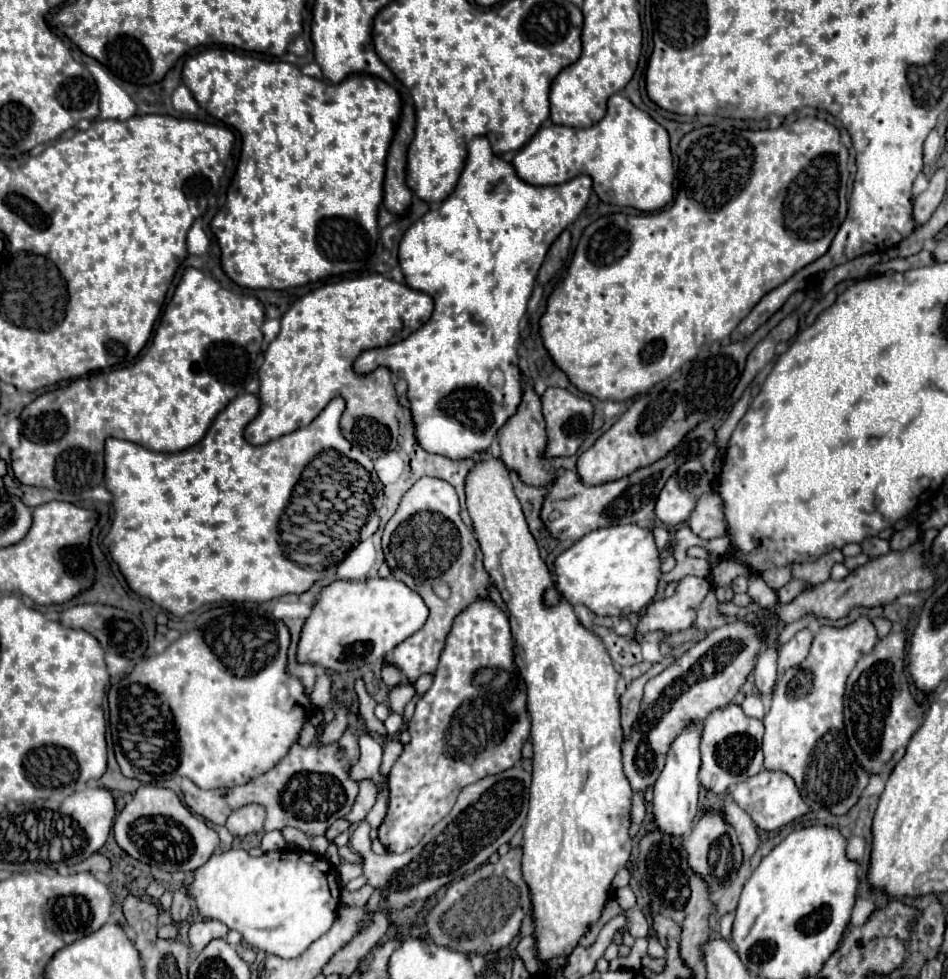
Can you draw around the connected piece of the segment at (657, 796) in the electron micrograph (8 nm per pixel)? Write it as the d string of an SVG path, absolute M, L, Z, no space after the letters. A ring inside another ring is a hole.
M688 725L680 737L672 743L668 757L666 757L666 767L660 773L656 785L654 785L654 801L652 801L652 813L654 813L654 823L660 833L670 835L670 837L684 837L690 833L692 821L698 813L698 767L700 767L700 733L702 729L696 725Z

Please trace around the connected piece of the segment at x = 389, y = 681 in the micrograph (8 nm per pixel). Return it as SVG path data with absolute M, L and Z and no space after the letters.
M384 665L382 667L382 679L388 687L396 687L396 685L402 683L402 673L392 665Z

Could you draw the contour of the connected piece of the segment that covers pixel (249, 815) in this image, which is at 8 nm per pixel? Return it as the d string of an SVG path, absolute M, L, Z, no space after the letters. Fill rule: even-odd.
M250 803L250 805L234 809L226 821L226 827L230 833L234 833L238 837L246 837L246 835L262 831L264 817L266 817L264 807Z

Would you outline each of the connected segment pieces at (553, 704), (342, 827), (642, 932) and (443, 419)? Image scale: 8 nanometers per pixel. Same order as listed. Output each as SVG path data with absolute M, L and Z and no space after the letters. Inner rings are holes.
M482 453L482 457L476 461L476 465L468 471L466 475L466 483L464 483L464 491L466 491L466 507L468 507L468 515L472 519L474 525L474 535L480 543L480 549L484 553L484 567L488 571L488 575L492 577L496 589L502 593L502 599L506 601L508 609L510 609L510 627L512 627L512 635L514 635L514 659L516 665L520 669L520 675L526 681L528 687L528 713L532 719L532 745L534 745L534 771L532 771L532 787L530 787L530 809L528 809L528 817L526 817L526 831L524 831L524 857L522 857L522 875L524 881L530 887L532 893L532 905L534 905L534 923L536 923L536 951L538 957L542 961L550 961L552 957L560 957L560 955L570 955L572 949L578 945L578 939L588 931L588 925L592 925L598 917L600 917L600 909L604 907L604 903L608 901L608 897L612 895L610 885L612 879L616 875L616 871L620 867L626 865L626 861L630 859L630 849L632 849L632 839L628 835L628 827L630 827L630 807L632 807L632 789L630 783L624 775L622 769L622 727L620 727L620 703L616 697L616 683L620 679L620 673L612 667L610 663L610 655L606 653L604 643L600 641L598 635L594 635L590 629L582 627L572 611L572 605L568 605L566 601L560 601L556 607L544 607L542 603L542 593L544 589L548 589L548 585L552 585L552 577L550 571L546 567L546 563L540 559L538 553L538 545L532 537L532 533L528 531L520 501L514 493L510 475L506 465L502 463L502 459L492 457L490 453Z
M338 819L338 821L334 821L330 827L328 827L328 831L326 831L326 839L330 841L330 847L328 847L328 857L330 855L334 855L336 857L336 853L334 853L334 837L338 835L338 833L342 833L342 831L346 831L350 827L350 821L346 821L346 819Z
M626 909L622 913L628 917L626 929L632 937L648 937L648 923L646 923L646 917L640 909Z
M476 137L474 141L468 143L466 147L466 163L464 163L464 171L454 187L454 191L442 201L442 205L436 211L428 211L424 217L420 217L418 221L414 221L408 231L404 233L402 241L400 241L400 249L398 249L398 261L400 261L400 269L404 273L406 283L412 289L420 289L424 293L428 293L434 299L434 313L428 319L428 323L424 323L422 329L414 331L410 337L406 337L400 343L388 345L388 347L376 347L376 349L368 349L364 353L358 355L358 359L354 361L354 371L358 375L362 373L370 373L376 367L388 367L394 375L400 375L402 379L406 379L408 383L408 401L410 401L410 411L412 411L412 421L414 421L414 429L416 429L416 441L418 445L428 451L428 453L444 453L444 457L472 457L480 451L488 451L490 443L494 441L500 425L504 425L504 421L508 421L508 417L512 413L516 413L516 405L520 403L520 369L518 369L518 355L516 355L516 347L520 343L520 329L518 323L526 313L526 303L530 299L534 281L536 281L536 273L544 261L546 251L550 249L550 245L556 241L556 237L578 217L578 213L584 209L588 197L592 193L592 179L588 175L578 175L568 183L562 185L554 185L554 187L534 187L524 183L520 177L516 177L516 171L510 163L502 161L498 155L492 153L490 143L486 137Z

